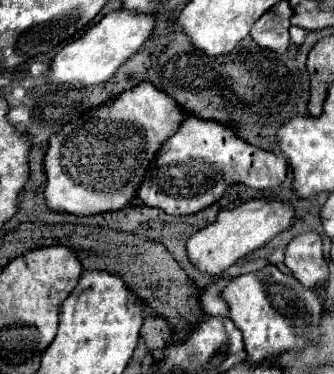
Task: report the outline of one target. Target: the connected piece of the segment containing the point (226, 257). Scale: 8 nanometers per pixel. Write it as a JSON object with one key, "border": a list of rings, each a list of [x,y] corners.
{"border":[[[250,200],[234,210],[222,210],[214,224],[202,228],[188,240],[188,256],[194,266],[198,266],[202,272],[208,272],[212,276],[224,272],[232,264],[236,264],[238,258],[254,252],[256,248],[264,246],[268,240],[272,240],[280,230],[286,230],[294,218],[294,210],[282,202],[264,202],[264,200]]]}

